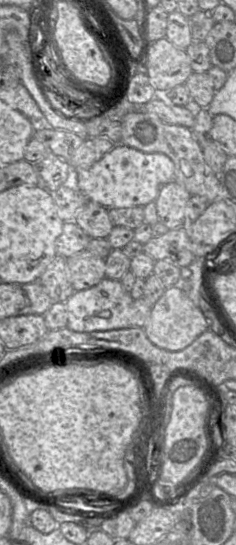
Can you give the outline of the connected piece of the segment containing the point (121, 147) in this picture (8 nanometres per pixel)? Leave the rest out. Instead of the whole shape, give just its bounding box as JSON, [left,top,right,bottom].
[73,144,174,208]

